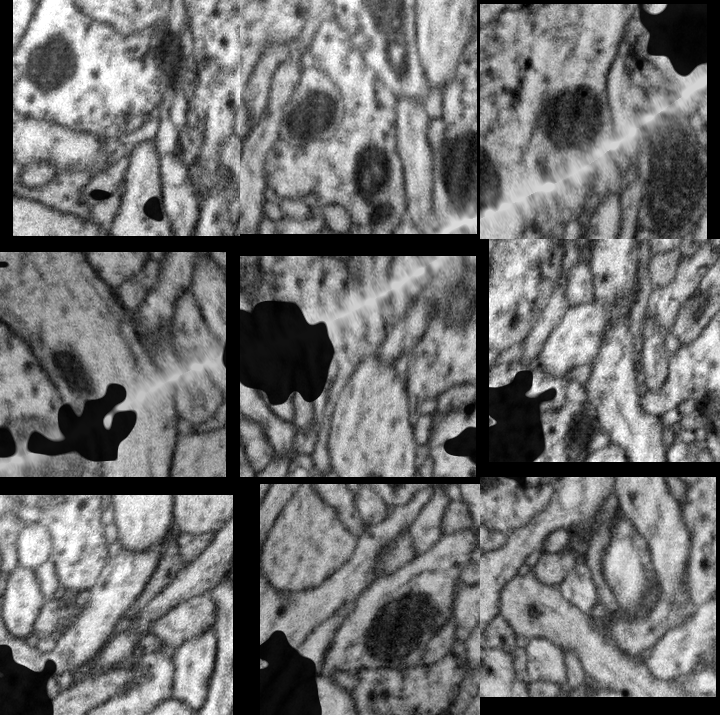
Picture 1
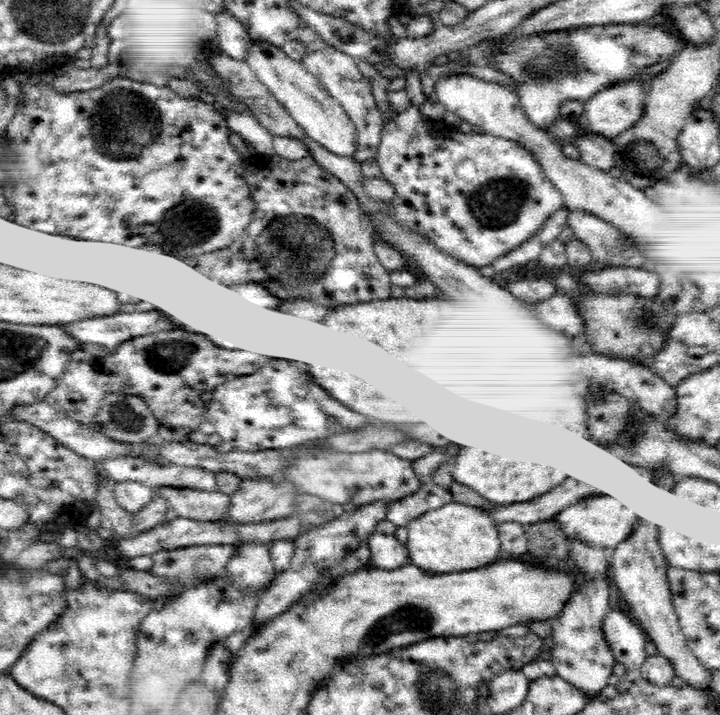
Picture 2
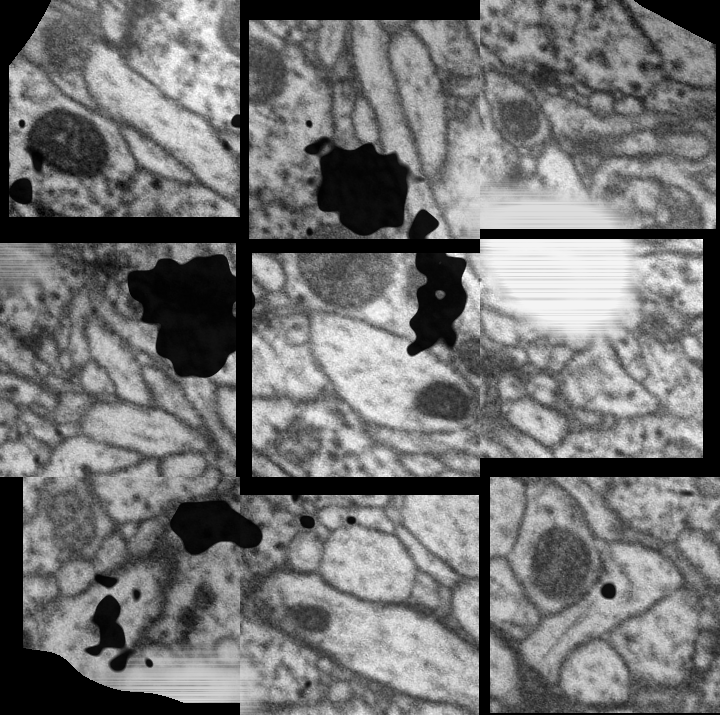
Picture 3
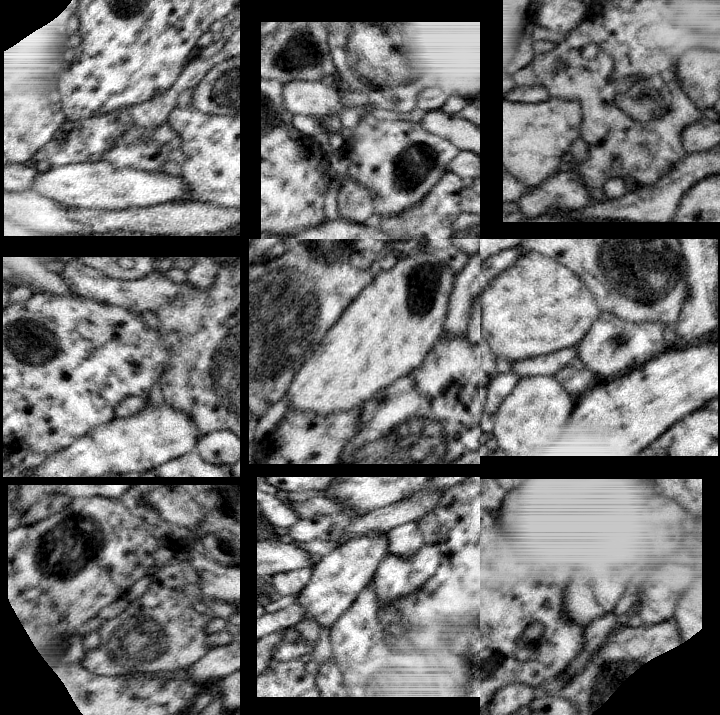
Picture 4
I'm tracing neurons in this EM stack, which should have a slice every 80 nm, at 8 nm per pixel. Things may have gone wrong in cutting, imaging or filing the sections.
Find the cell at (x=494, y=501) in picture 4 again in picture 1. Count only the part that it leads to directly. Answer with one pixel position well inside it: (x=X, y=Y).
(x=196, y=397)

